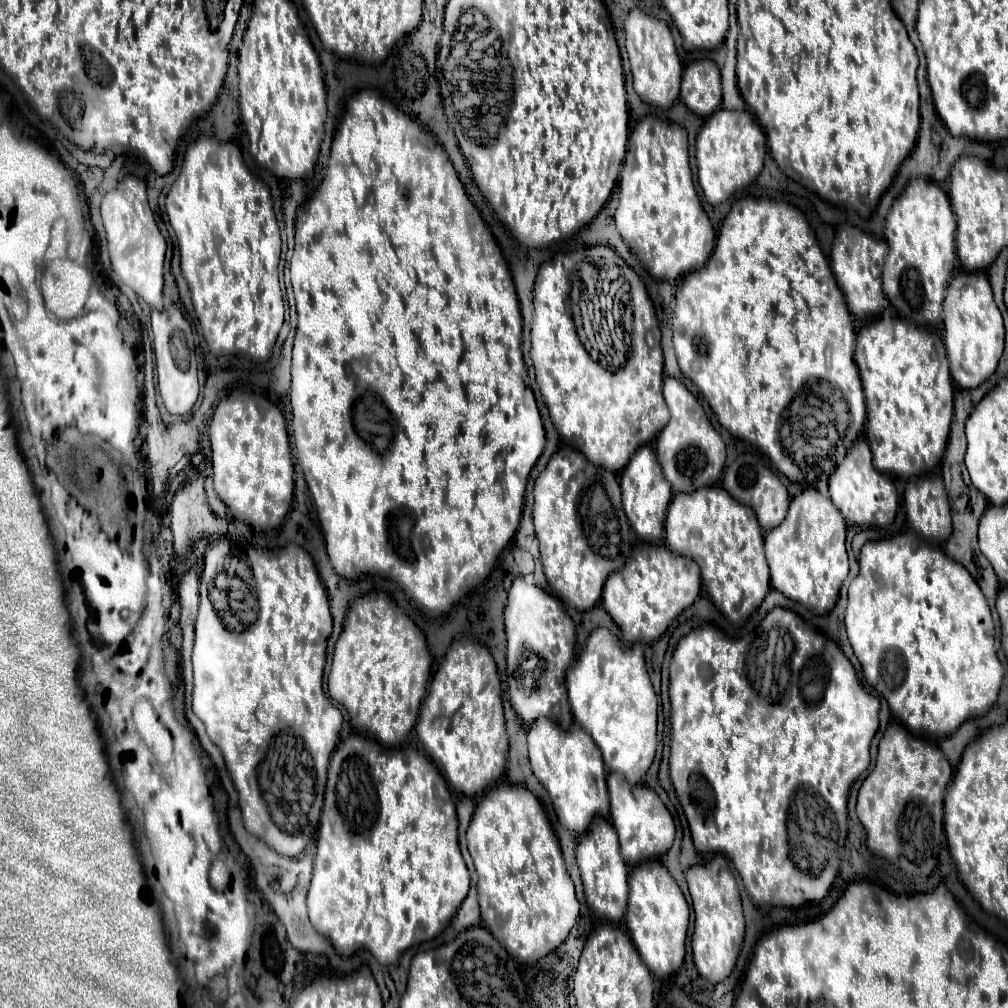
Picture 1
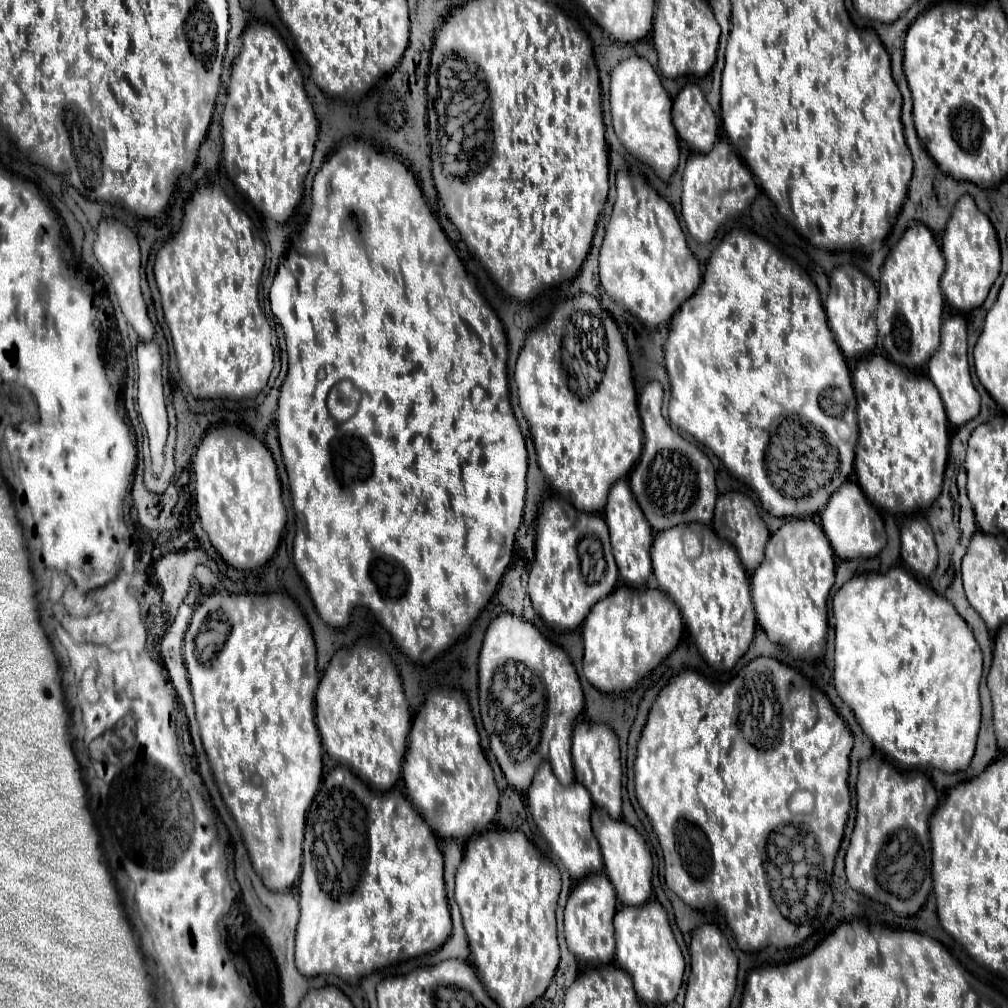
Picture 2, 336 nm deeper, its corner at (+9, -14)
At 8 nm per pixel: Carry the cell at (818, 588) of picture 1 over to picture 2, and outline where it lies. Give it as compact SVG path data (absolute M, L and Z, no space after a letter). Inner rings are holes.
M791 519L771 535L765 559L751 575L757 623L773 643L785 645L793 657L815 661L825 651L827 597L835 583L835 555L823 529L811 519Z

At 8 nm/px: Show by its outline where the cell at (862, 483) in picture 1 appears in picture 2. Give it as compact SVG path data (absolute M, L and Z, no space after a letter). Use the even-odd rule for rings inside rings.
M845 481L835 495L823 507L821 527L839 559L855 559L855 557L875 557L887 545L887 535L883 527L883 519L875 505L863 495L857 481Z

